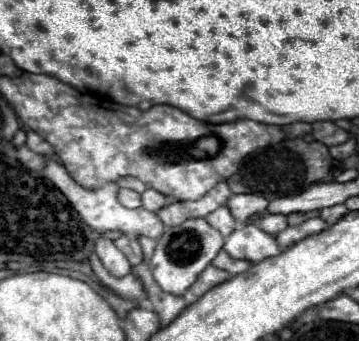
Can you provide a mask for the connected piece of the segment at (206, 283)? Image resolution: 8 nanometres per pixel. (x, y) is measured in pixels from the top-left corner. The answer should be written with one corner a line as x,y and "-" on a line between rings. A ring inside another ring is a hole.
209,265
209,267
207,267
207,269
197,277
197,281
193,283
191,293
193,293
195,297
201,297
201,295
207,293
211,287
215,287
215,285
227,281
229,277
231,277
231,275
229,275
227,271
221,271
221,269
217,269
217,267

